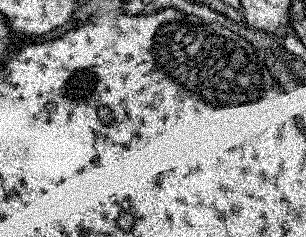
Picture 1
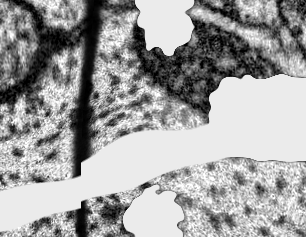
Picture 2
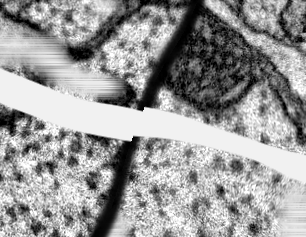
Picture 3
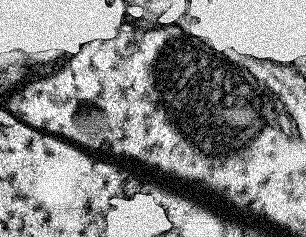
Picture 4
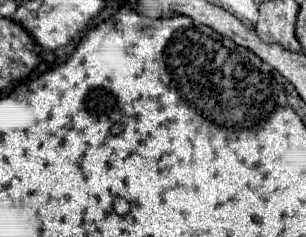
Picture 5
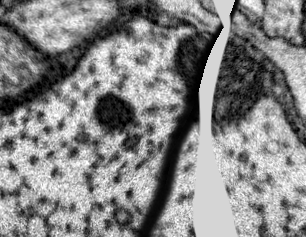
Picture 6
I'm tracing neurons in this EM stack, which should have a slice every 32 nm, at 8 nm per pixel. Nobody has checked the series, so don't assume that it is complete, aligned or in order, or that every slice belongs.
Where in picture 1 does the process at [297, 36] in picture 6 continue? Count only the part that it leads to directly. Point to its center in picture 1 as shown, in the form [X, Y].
[266, 7]

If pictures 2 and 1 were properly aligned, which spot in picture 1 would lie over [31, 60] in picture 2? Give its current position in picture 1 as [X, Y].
[5, 52]

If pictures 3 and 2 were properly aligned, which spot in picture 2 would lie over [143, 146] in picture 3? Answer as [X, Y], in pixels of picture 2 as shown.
[141, 115]

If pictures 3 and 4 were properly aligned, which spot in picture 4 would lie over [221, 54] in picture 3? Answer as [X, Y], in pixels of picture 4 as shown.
[227, 91]

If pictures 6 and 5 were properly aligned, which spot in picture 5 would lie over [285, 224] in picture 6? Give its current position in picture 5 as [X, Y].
[281, 236]

